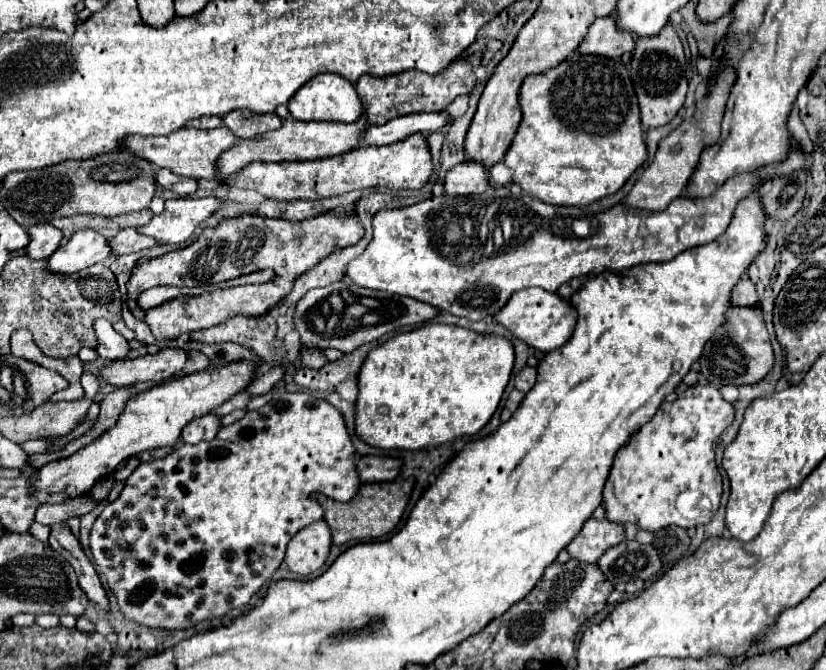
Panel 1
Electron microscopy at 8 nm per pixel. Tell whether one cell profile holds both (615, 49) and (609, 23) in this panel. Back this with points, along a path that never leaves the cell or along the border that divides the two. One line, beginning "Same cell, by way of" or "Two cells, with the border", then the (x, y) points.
Same cell, by way of (609, 37)

